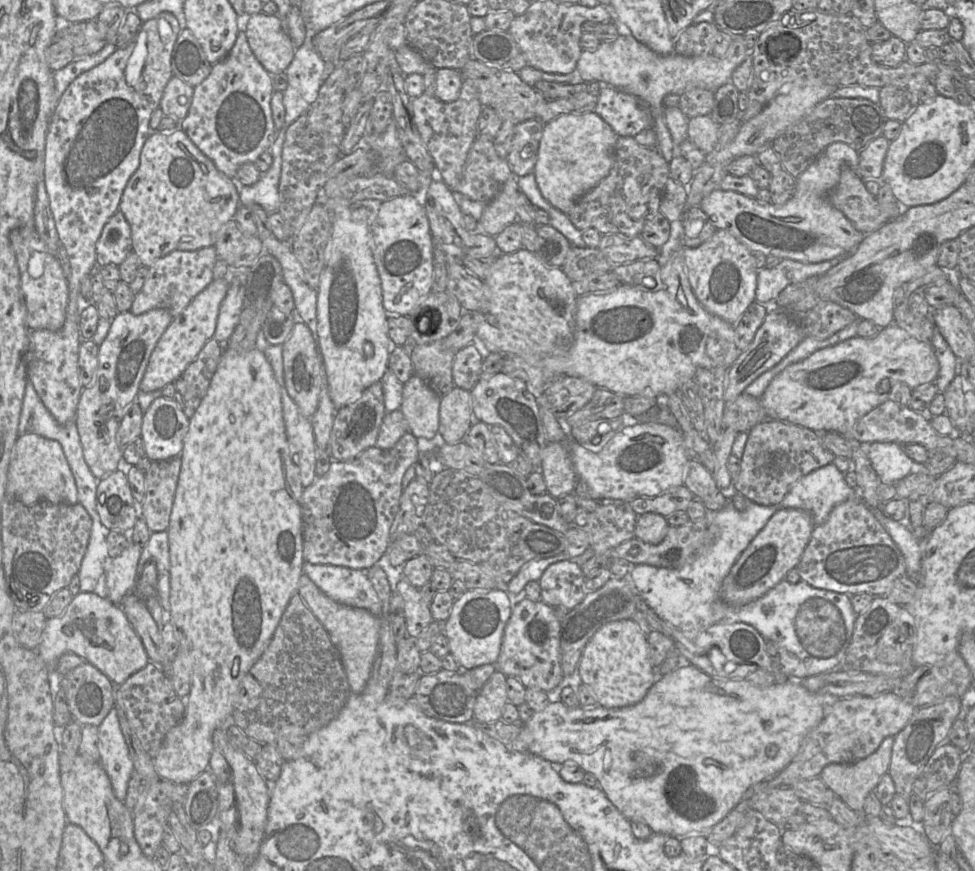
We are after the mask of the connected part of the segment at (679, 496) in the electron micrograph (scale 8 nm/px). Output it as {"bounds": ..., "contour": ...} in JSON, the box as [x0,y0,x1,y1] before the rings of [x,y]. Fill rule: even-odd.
{"bounds":[599,485,695,518],"contour":[[[681,485],[671,488],[655,497],[638,497],[630,501],[603,499],[599,502],[601,504],[628,503],[637,515],[654,512],[667,518],[675,511],[681,510],[686,512],[693,499],[695,499],[695,497],[692,492],[684,485]]]}

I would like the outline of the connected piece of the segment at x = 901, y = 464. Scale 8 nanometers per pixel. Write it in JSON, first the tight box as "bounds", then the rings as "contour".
{"bounds":[868,442,924,484],"contour":[[[892,442],[870,443],[868,445],[868,458],[881,482],[886,484],[893,484],[912,473],[918,466],[924,466],[916,465],[915,462],[907,456],[903,445]]]}

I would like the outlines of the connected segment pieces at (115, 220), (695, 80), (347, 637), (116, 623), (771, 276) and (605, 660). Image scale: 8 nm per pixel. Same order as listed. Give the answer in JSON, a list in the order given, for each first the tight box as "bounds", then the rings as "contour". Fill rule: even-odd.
[{"bounds":[96,210,132,266],"contour":[[[119,210],[104,225],[96,242],[96,266],[119,266],[132,252],[131,230]]]},{"bounds":[576,26,748,163],"contour":[[[620,26],[619,36],[612,41],[601,42],[595,50],[582,50],[576,72],[586,83],[599,82],[639,98],[649,106],[653,115],[653,128],[657,137],[656,149],[669,163],[673,157],[673,141],[664,120],[663,98],[668,94],[681,95],[691,88],[703,88],[715,92],[730,82],[733,71],[746,59],[748,52],[743,36],[732,36],[733,41],[723,58],[712,54],[687,57],[672,53],[659,55],[637,41],[626,28]]]},{"bounds":[297,574,380,694],"contour":[[[306,574],[300,577],[297,594],[329,634],[339,653],[351,694],[361,694],[369,681],[376,657],[380,620],[363,608],[350,607],[332,600]]]},{"bounds":[39,592,149,695],"contour":[[[79,592],[73,596],[64,612],[46,620],[40,643],[39,657],[50,668],[51,695],[59,690],[62,674],[56,674],[55,665],[66,653],[74,653],[106,675],[115,686],[122,685],[130,676],[149,663],[141,638],[132,628],[119,605],[94,592]]]},{"bounds":[755,251,853,303],"contour":[[[849,251],[831,260],[818,263],[782,259],[777,266],[771,269],[763,267],[758,270],[755,301],[766,303],[776,300],[788,285],[803,282],[810,277],[821,276],[852,253],[853,251]]]},{"bounds":[577,619,658,708],"contour":[[[632,619],[609,622],[586,644],[577,666],[579,683],[588,685],[599,706],[622,708],[639,703],[658,678],[650,662],[647,635]]]}]

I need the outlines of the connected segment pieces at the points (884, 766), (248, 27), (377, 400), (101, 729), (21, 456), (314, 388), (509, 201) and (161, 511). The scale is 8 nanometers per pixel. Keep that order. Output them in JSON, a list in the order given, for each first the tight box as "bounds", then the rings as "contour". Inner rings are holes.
[{"bounds":[820,736,895,812],"contour":[[[887,736],[875,752],[856,762],[826,765],[820,774],[820,779],[853,811],[864,812],[867,795],[875,790],[884,774],[887,772],[889,774],[894,740],[895,736]]]},{"bounds":[241,12,296,75],"contour":[[[259,12],[245,16],[241,31],[245,32],[253,54],[270,75],[285,72],[296,50],[287,33],[285,20],[281,20],[277,15]]]},{"bounds":[329,381,385,460],"contour":[[[381,381],[375,382],[366,388],[359,398],[340,408],[330,435],[329,453],[332,460],[352,460],[365,449],[375,446],[385,412]]]},{"bounds":[98,707,135,802],"contour":[[[115,707],[98,726],[98,748],[100,763],[109,776],[114,794],[124,802],[135,769]]]},{"bounds":[6,434,78,505],"contour":[[[37,434],[19,436],[9,463],[6,494],[16,497],[24,505],[34,505],[40,501],[76,504],[78,499],[75,479],[60,443]]]},{"bounds":[282,319,323,419],"contour":[[[299,319],[295,322],[289,337],[282,346],[283,371],[288,394],[296,403],[301,414],[311,419],[317,410],[323,383],[323,362],[320,351],[309,327]]]},{"bounds":[478,172,519,236],"contour":[[[512,172],[499,195],[490,203],[484,203],[486,205],[478,224],[486,234],[496,236],[517,221],[516,202],[519,195],[517,181],[518,177]]]},{"bounds":[141,455,180,533],"contour":[[[179,455],[164,461],[152,461],[145,474],[141,517],[152,533],[167,532],[180,469]]]}]

